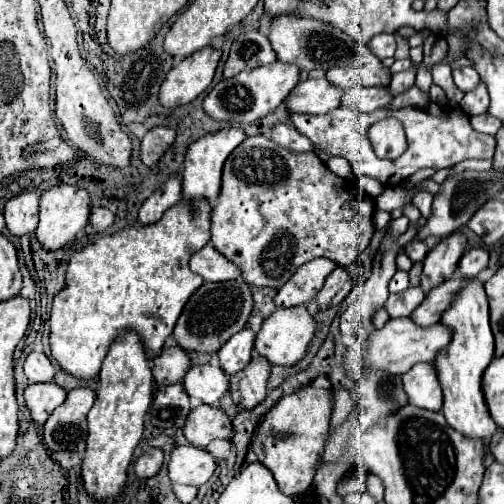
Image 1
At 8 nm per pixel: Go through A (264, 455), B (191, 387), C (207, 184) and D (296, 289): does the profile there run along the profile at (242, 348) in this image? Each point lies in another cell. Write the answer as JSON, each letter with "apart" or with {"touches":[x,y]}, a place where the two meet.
{"A":"apart","B":{"touches":[220,367]},"C":"apart","D":"apart"}

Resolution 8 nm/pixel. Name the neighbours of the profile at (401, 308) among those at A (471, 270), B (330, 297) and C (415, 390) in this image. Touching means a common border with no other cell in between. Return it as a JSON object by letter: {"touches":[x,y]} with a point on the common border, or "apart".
{"A":"apart","B":"apart","C":"apart"}

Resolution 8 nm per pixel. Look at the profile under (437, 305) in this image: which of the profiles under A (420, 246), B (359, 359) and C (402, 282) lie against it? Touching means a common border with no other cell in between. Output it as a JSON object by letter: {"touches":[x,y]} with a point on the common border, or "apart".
{"A":"apart","B":{"touches":[422,325]},"C":"apart"}

